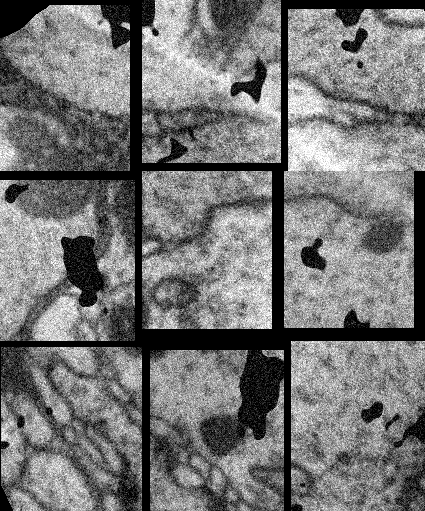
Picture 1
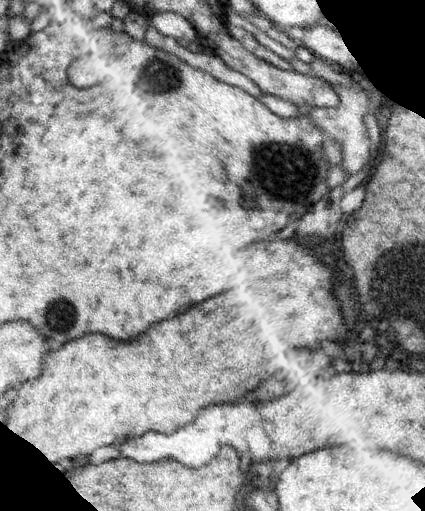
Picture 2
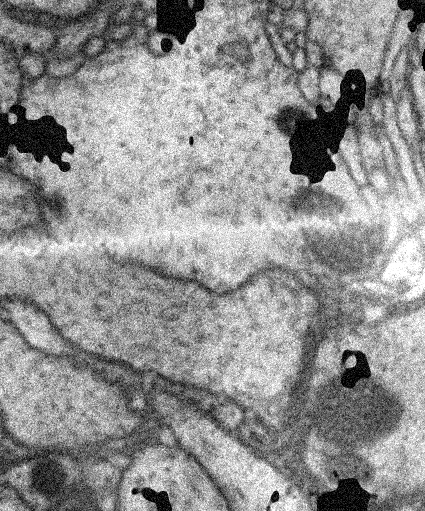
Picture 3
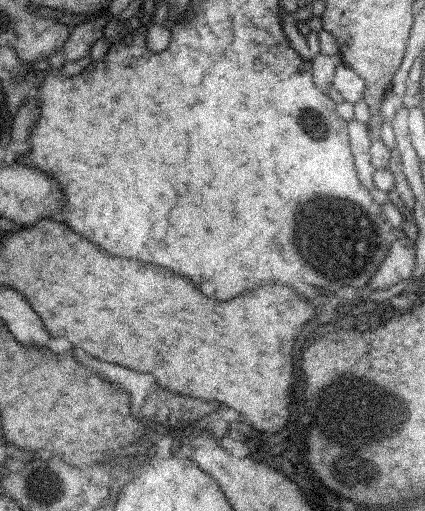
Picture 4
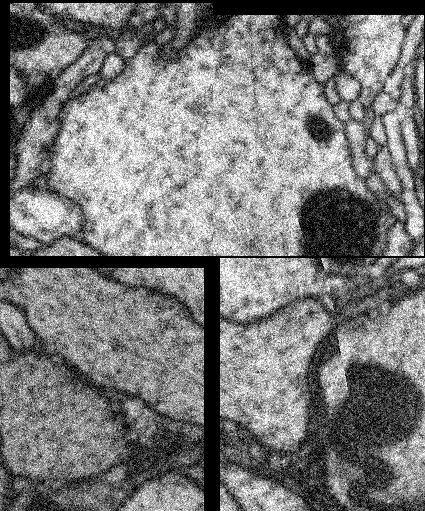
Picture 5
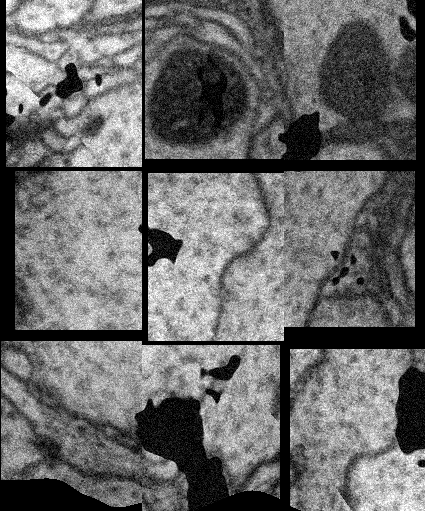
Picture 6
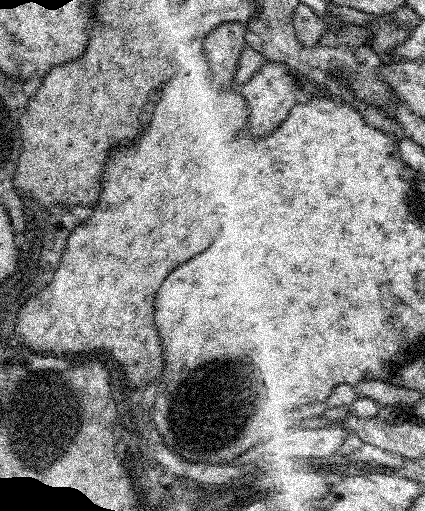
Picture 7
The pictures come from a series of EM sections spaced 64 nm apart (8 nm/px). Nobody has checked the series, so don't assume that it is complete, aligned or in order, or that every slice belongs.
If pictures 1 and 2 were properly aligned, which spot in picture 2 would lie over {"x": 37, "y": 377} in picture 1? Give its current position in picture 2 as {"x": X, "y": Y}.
{"x": 353, "y": 89}

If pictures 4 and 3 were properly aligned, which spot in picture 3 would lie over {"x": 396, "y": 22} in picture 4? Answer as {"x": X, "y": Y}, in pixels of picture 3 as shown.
{"x": 380, "y": 19}

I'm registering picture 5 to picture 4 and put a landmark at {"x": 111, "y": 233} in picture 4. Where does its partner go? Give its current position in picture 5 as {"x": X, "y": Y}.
{"x": 117, "y": 246}

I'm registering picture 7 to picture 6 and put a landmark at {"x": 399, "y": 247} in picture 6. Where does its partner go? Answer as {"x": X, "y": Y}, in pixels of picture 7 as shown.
{"x": 14, "y": 241}

